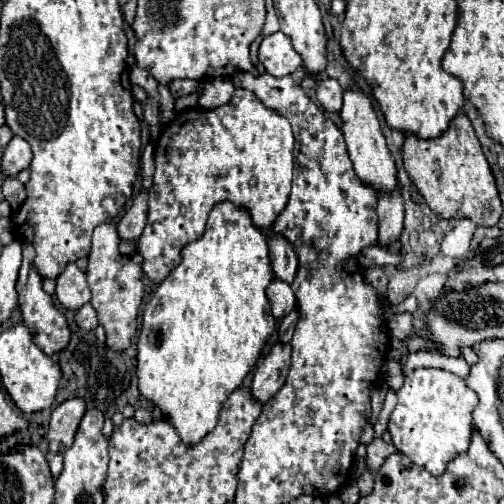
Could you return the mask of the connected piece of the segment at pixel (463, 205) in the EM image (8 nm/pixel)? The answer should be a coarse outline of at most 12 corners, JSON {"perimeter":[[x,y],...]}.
{"perimeter":[[465,112],[403,162],[439,218],[497,226],[499,192]]}

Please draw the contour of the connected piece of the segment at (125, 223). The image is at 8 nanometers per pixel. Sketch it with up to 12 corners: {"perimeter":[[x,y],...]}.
{"perimeter":[[139,192],[119,220],[121,240],[139,240],[147,222],[149,192]]}

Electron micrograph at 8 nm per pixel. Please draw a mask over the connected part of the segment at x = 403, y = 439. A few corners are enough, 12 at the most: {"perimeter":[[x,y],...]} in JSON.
{"perimeter":[[415,368],[389,418],[395,448],[441,476],[467,452],[477,394]]}

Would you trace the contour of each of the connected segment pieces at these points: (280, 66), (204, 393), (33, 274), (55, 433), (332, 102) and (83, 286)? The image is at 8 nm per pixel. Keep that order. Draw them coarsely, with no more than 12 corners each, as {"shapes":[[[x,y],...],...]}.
{"shapes":[[[269,34],[259,62],[271,76],[293,74],[301,64],[291,38]],[[231,202],[157,286],[139,392],[187,446],[275,330],[267,238]],[[21,243],[17,280],[23,324],[33,342],[53,356],[67,348],[71,328],[33,268]],[[81,398],[59,404],[49,420],[49,456],[63,454],[85,414]],[[325,78],[317,86],[317,100],[327,112],[339,112],[343,88]],[[77,264],[57,278],[55,298],[65,310],[91,300],[91,288]]]}

